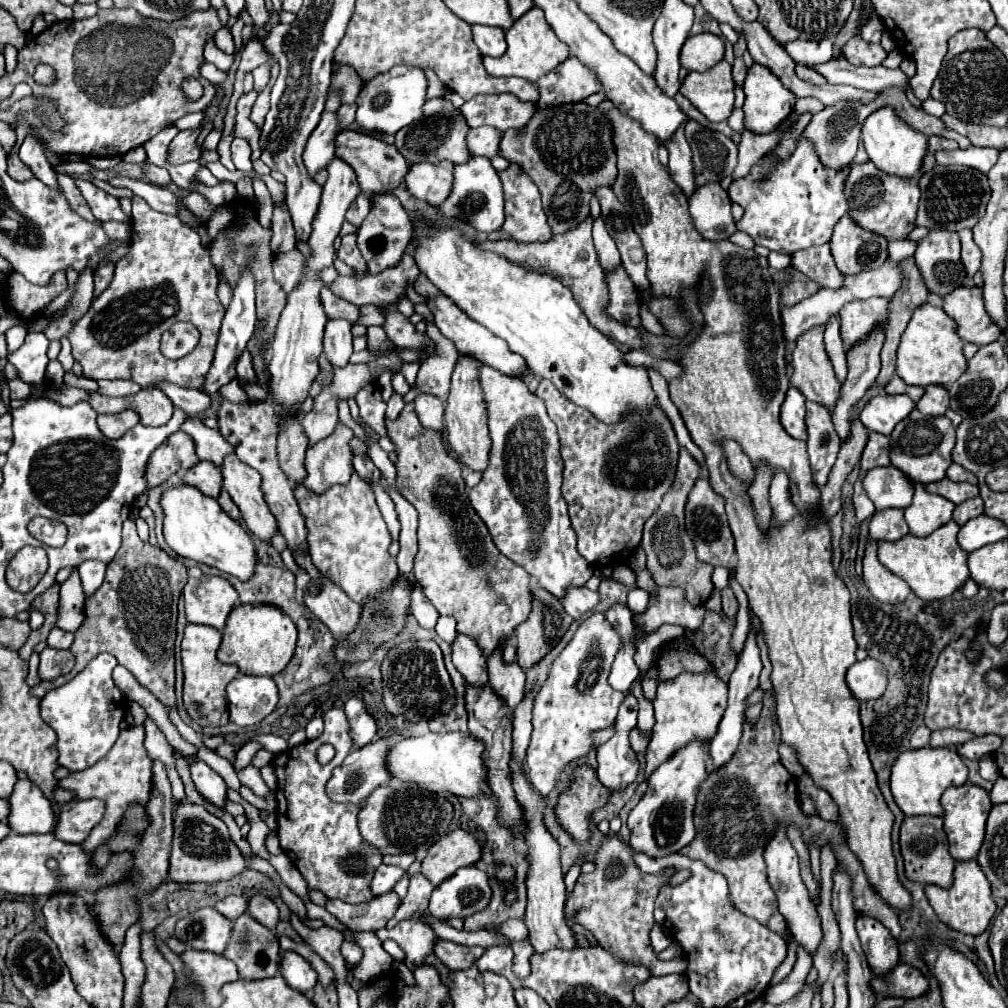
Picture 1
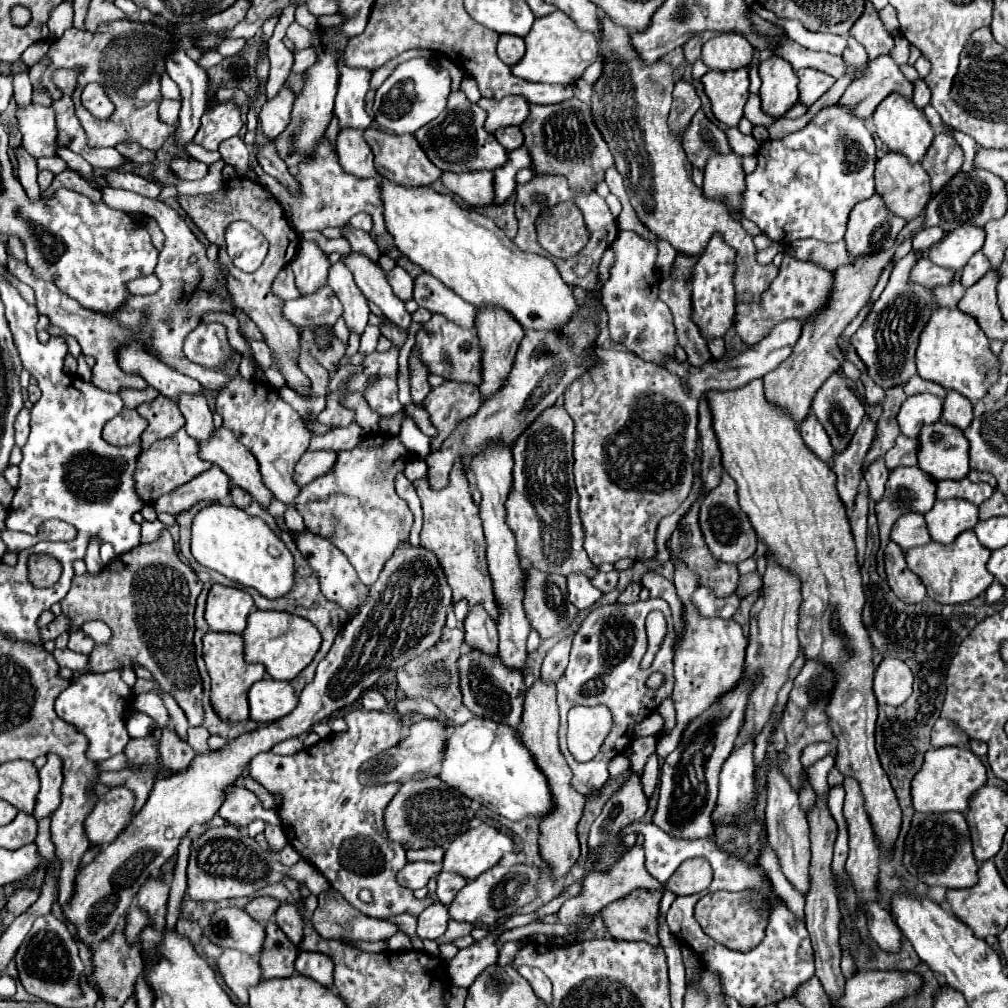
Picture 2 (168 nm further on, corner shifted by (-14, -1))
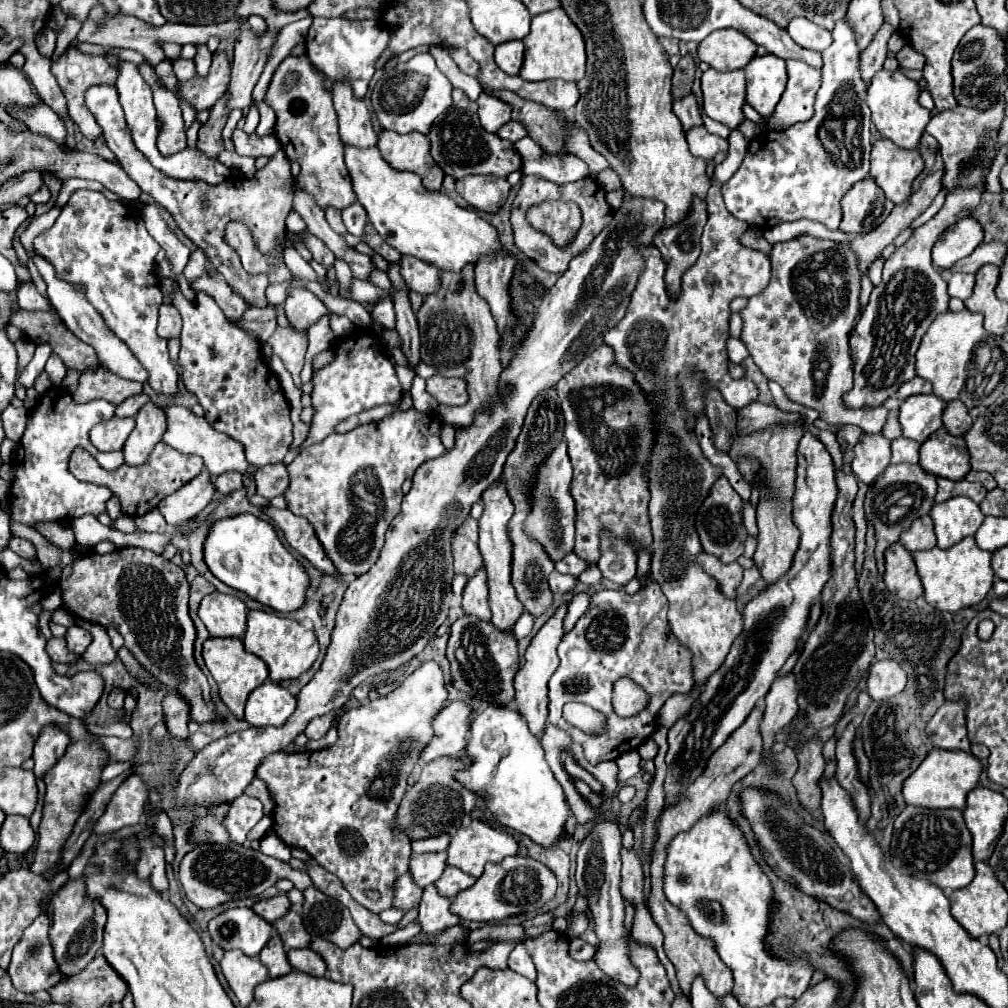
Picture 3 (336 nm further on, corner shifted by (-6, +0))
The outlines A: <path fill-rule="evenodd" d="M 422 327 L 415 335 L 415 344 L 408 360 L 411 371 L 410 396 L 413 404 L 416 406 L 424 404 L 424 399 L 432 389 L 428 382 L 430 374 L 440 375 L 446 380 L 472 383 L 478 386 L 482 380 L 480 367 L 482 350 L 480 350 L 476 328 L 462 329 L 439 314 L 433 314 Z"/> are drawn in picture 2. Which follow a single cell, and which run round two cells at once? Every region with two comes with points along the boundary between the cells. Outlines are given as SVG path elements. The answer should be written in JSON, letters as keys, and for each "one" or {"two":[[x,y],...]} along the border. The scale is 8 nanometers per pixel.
{"A":{"two":[[412,352],[415,351],[417,353],[429,374]]}}

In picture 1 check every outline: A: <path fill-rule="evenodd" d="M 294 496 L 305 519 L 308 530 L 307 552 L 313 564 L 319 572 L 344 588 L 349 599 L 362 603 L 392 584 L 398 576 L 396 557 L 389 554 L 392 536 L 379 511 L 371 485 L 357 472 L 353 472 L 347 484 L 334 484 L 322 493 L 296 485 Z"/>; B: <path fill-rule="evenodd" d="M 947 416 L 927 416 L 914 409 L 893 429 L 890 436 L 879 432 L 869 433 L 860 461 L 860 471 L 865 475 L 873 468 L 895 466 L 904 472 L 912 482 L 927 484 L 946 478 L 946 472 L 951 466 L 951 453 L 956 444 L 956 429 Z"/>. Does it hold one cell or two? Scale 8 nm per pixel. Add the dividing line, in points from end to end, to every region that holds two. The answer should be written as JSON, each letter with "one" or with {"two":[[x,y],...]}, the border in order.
{"A":"one","B":{"two":[[890,436],[889,459],[891,464]]}}

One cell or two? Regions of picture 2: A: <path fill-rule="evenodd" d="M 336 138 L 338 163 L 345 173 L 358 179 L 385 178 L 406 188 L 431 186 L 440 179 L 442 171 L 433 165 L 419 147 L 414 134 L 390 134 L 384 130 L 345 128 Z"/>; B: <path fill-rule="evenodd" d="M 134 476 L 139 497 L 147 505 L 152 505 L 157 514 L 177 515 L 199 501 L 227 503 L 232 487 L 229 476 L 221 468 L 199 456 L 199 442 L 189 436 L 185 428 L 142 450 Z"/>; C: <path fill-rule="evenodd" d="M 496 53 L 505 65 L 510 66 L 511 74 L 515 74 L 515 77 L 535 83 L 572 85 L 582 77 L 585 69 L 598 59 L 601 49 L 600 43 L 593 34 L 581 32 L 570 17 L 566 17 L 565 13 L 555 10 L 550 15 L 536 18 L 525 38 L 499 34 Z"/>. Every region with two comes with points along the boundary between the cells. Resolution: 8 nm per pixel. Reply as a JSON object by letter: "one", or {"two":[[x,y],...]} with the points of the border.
{"A":{"two":[[363,130],[362,138],[373,155],[374,169],[379,176]]},"B":{"two":[[212,465],[181,486],[160,495],[152,504]]},"C":{"two":[[524,38],[524,53],[510,66]]}}

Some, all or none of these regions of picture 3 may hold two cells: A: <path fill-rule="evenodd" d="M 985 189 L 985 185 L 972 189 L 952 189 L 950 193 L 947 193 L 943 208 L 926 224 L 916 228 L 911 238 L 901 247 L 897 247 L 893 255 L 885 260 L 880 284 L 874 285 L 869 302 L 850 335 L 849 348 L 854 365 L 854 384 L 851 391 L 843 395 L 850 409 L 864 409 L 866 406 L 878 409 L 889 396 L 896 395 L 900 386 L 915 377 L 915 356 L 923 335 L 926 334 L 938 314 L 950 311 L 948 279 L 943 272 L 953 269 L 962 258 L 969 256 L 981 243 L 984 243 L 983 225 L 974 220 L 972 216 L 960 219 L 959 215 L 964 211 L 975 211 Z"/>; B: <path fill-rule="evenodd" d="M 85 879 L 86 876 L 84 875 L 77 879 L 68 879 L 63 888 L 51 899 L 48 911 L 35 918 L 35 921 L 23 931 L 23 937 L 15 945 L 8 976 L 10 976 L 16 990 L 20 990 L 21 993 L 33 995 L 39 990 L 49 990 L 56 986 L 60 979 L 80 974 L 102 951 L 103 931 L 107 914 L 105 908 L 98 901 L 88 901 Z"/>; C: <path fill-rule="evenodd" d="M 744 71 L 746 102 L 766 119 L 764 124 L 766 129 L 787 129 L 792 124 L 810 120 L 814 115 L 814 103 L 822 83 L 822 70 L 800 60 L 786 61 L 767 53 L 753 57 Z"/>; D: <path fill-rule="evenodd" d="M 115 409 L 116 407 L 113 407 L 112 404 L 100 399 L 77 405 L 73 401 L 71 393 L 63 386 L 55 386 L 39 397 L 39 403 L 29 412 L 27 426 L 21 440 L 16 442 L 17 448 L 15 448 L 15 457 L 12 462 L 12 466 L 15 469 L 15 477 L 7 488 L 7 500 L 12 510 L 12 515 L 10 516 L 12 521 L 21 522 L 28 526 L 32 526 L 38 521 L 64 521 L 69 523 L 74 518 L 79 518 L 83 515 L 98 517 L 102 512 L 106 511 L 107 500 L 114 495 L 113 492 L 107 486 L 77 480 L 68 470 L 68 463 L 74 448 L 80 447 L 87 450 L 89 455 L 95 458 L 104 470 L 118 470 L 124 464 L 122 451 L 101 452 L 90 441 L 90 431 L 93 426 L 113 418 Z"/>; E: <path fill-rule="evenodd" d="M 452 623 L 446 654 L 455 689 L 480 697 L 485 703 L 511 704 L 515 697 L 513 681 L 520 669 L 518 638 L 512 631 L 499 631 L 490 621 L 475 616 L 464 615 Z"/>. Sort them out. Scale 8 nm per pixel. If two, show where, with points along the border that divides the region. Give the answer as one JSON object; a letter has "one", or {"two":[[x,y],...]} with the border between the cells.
{"A":{"two":[[959,218],[935,241],[931,248],[932,263],[942,272]]},"B":{"two":[[47,912],[49,920],[47,933],[57,965],[56,972],[60,978]]},"C":{"two":[[786,61],[787,80],[785,88],[767,119]]},"D":"one","E":"one"}

